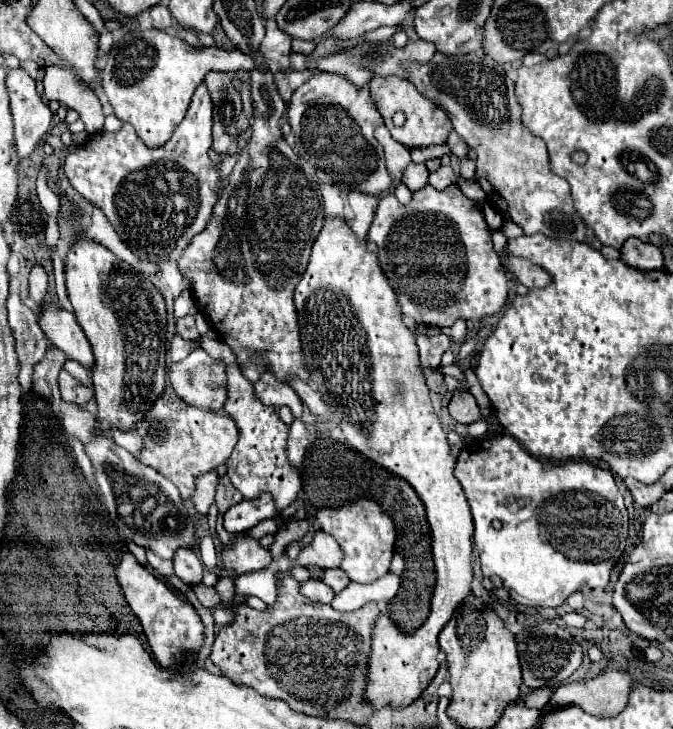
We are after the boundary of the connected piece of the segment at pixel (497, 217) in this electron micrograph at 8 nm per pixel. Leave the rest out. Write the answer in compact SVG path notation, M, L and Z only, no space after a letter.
M485 203L483 205L483 215L485 215L485 221L489 225L489 229L501 229L501 223L503 223L503 217L501 213L497 211L497 207L493 203Z

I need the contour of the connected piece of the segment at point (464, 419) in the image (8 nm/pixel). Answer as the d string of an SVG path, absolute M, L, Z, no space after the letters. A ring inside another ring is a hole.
M461 389L453 391L453 397L451 397L449 405L447 405L447 411L457 423L465 423L465 425L481 419L475 397L469 391L461 391Z

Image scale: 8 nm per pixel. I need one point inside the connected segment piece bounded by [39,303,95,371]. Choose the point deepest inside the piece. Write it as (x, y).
(60, 326)

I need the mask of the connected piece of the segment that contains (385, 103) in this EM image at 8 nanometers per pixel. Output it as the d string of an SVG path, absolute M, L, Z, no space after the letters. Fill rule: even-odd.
M373 75L373 79L369 81L369 87L371 87L371 99L373 103L377 105L379 113L383 115L385 119L385 127L389 129L391 137L407 147L427 147L427 145L441 145L447 141L447 135L449 131L453 129L451 127L451 121L447 117L445 111L441 111L441 107L437 107L433 101L425 99L407 79L401 79L401 77L381 77L381 75ZM397 111L403 111L407 121L403 127L395 127L393 125L393 115Z

